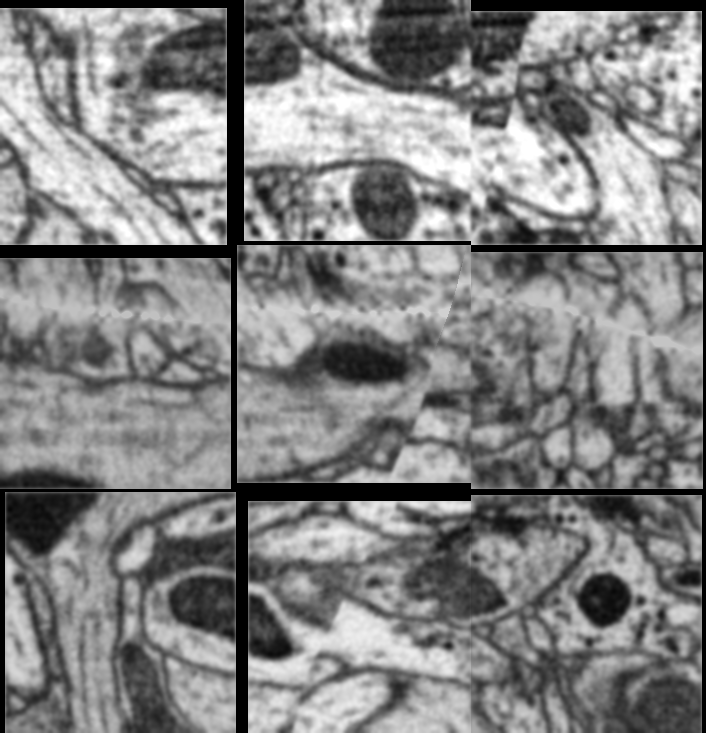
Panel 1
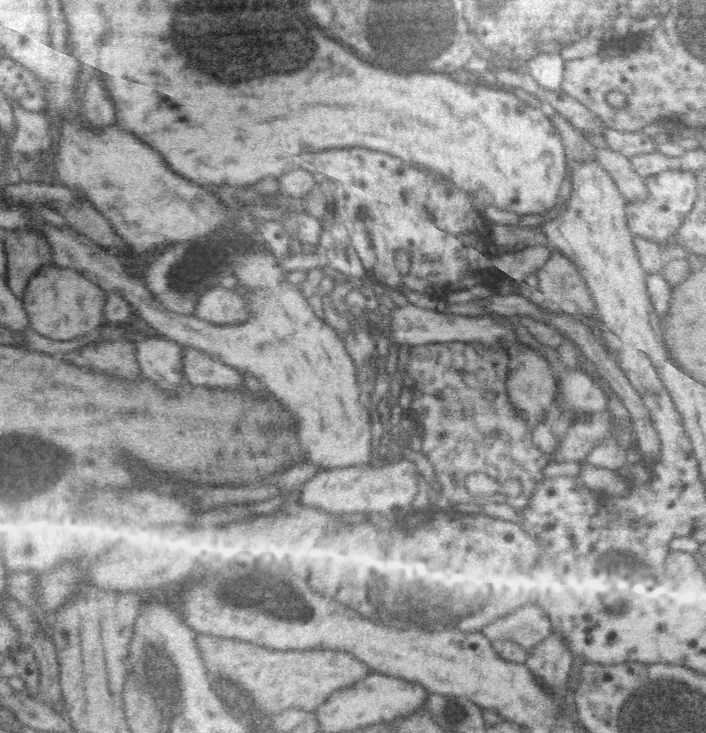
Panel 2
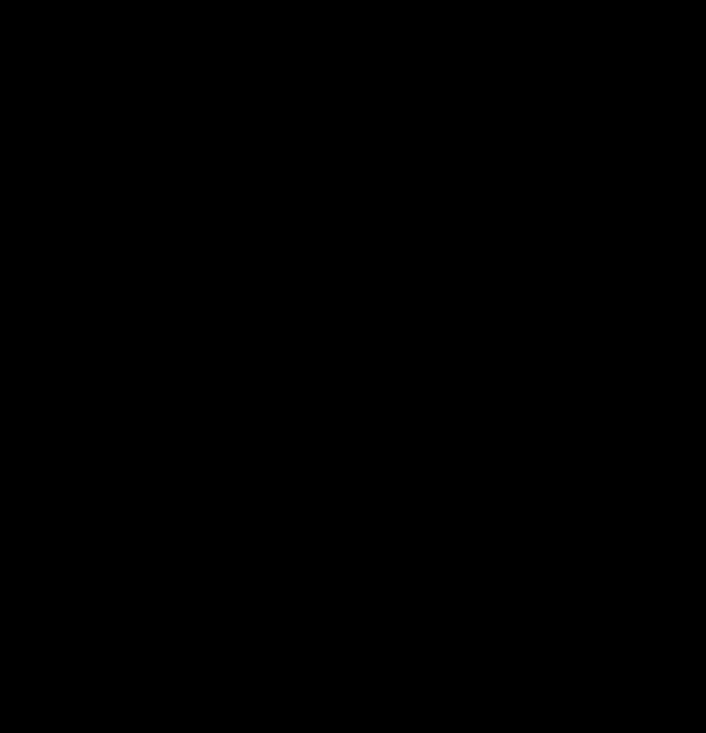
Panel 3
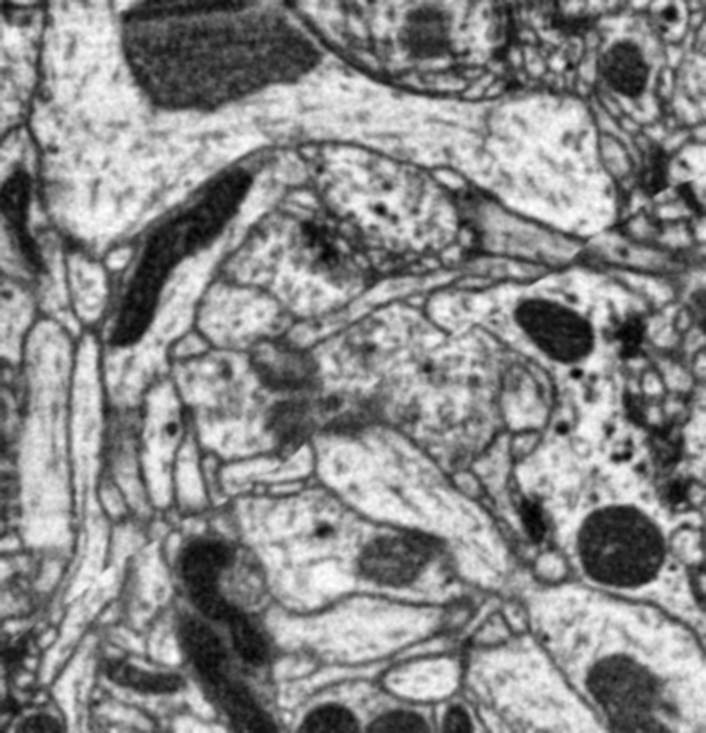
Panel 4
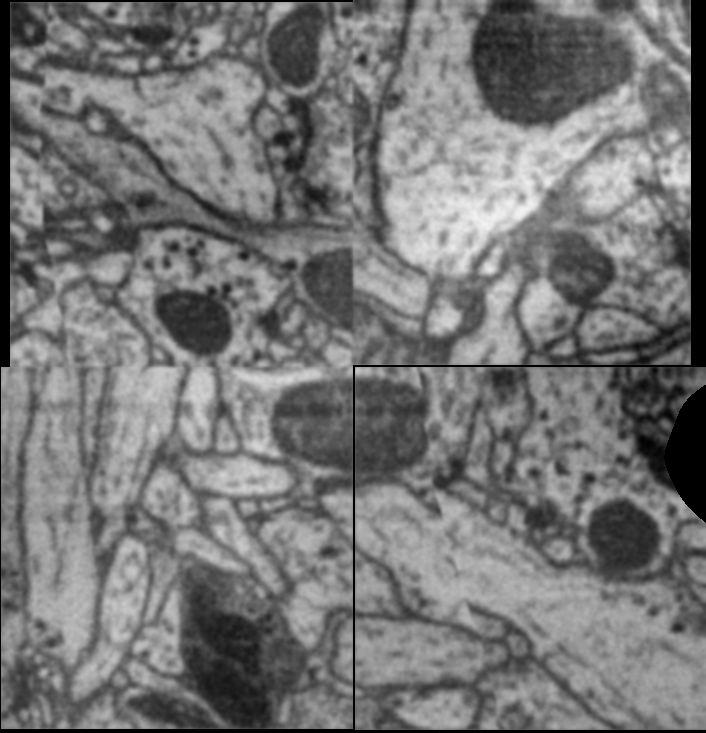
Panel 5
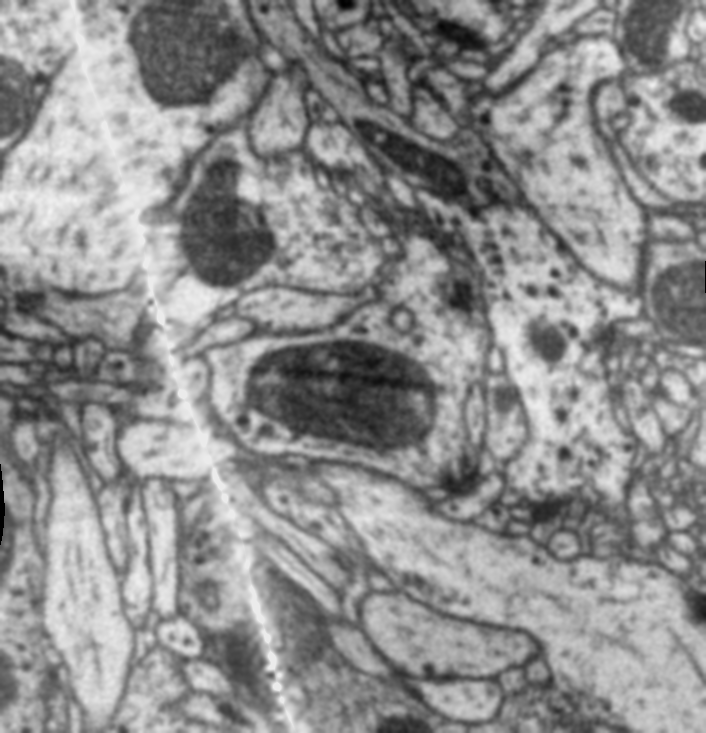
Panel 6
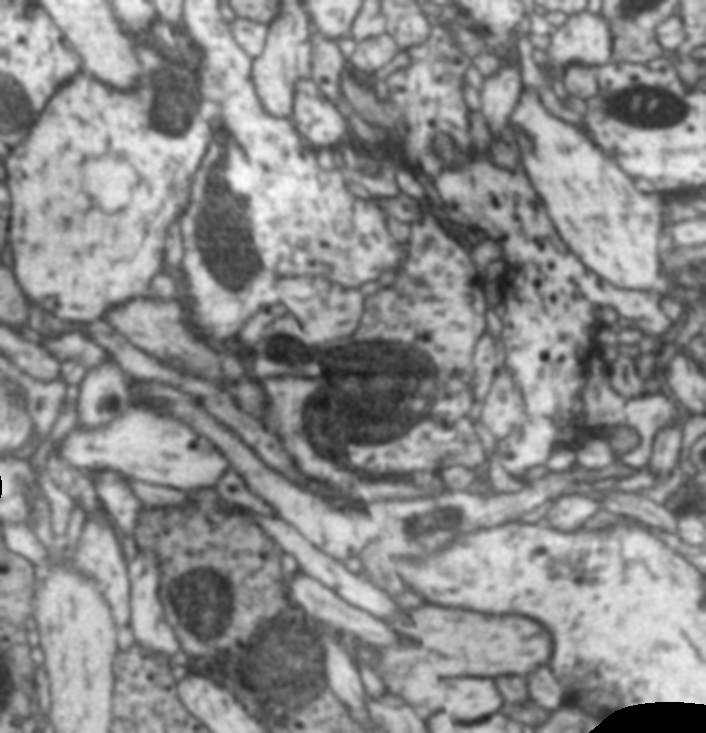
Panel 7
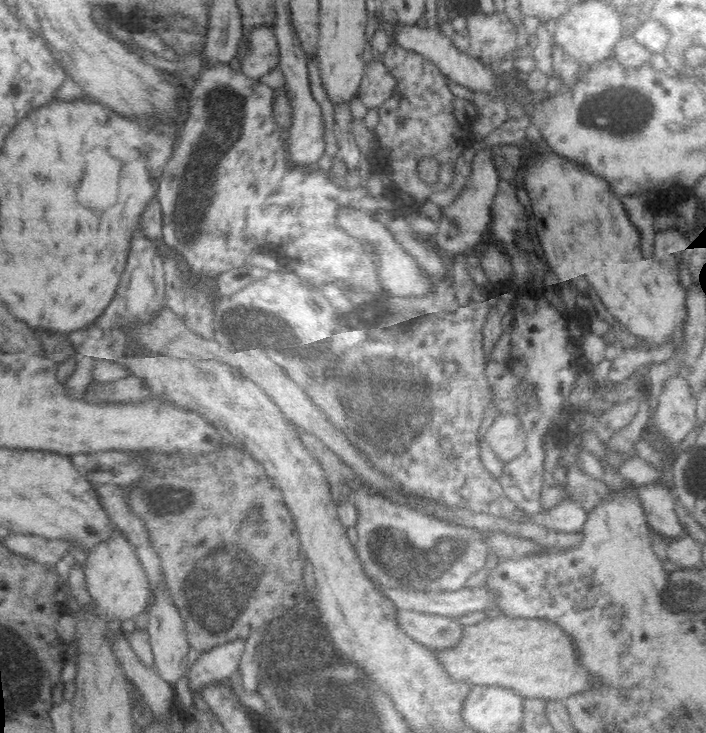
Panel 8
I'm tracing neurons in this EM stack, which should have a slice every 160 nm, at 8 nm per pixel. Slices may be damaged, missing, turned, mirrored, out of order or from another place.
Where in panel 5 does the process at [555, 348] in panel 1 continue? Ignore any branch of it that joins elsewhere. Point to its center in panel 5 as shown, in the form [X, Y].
[505, 398]

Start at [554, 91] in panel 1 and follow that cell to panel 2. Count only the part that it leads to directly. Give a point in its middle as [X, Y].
[593, 232]

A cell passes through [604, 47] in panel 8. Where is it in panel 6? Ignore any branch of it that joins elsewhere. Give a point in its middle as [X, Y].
[541, 131]

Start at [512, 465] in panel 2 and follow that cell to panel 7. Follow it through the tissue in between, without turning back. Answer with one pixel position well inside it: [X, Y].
[374, 398]

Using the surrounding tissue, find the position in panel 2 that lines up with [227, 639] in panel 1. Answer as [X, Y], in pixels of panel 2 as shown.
[263, 622]

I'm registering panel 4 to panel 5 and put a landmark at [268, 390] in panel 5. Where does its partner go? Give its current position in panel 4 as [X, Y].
[251, 385]

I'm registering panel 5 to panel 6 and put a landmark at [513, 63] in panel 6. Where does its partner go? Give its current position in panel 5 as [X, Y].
[182, 64]

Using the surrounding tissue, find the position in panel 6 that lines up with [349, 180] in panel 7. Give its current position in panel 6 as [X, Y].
[346, 191]

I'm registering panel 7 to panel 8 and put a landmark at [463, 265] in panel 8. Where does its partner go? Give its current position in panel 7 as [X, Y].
[480, 250]

